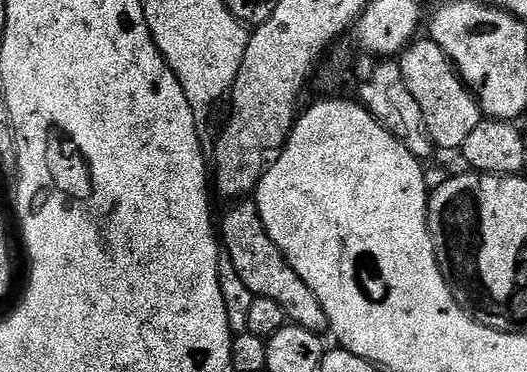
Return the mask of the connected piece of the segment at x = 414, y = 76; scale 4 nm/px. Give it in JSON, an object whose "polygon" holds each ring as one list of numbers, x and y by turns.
{"polygon":[[430,39,420,40,413,40,412,44,399,54,398,64,402,79,406,79,406,87,410,87,410,95,414,95,414,100,422,111,422,119,426,119,426,131,433,146,437,150,463,150,466,138,482,120,480,104,476,102,468,86,461,81,452,60,444,54,442,47,438,47,438,43]]}

